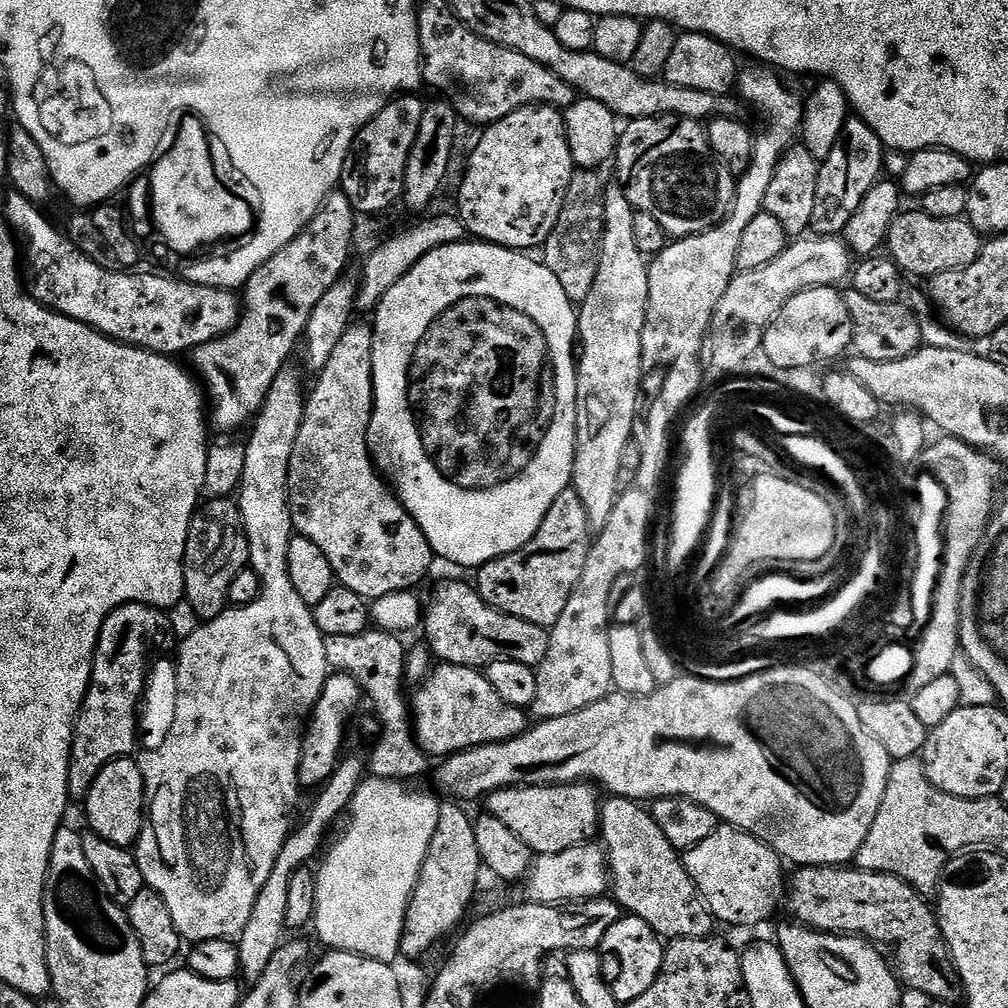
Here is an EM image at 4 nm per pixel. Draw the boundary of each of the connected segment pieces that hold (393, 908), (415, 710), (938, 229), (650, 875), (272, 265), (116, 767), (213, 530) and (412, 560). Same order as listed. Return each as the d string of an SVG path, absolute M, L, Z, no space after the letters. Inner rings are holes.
M365 778L360 784L360 789L356 791L356 796L352 799L350 809L350 817L352 821L348 824L348 829L341 834L336 840L336 845L332 849L327 849L326 855L323 857L324 865L318 868L316 872L316 914L314 917L314 929L320 935L320 940L328 950L337 952L353 952L359 956L365 956L371 960L377 960L383 964L392 964L397 957L400 956L400 943L402 942L402 930L404 929L404 919L406 918L406 910L408 903L412 897L414 886L420 877L422 870L422 862L426 862L426 854L430 850L430 838L434 838L434 826L438 826L438 810L441 806L439 799L435 800L428 792L419 792L416 788L410 788L407 783L399 780L379 780L373 778Z
M440 662L433 667L427 680L423 681L419 688L420 693L417 694L416 701L412 700L410 704L410 716L414 721L416 741L429 757L443 758L467 748L497 744L522 734L530 726L529 713L525 709L515 708L502 702L502 698L498 698L494 686L490 686L487 675L483 671Z
M922 210L915 211L901 211L888 231L886 252L901 272L909 277L931 278L950 270L962 270L978 258L982 237L967 218L930 218Z
M612 796L600 806L599 839L610 865L610 888L625 913L642 918L669 941L713 935L714 917L698 886L684 869L681 853L658 830L643 803ZM604 839L604 840L603 840Z
M339 190L333 192L320 213L286 247L278 250L274 258L258 266L258 270L254 270L242 289L242 311L237 324L214 342L206 342L192 349L191 367L202 381L210 405L210 424L213 429L236 432L259 414L271 383L289 363L288 355L292 347L301 343L304 327L308 325L314 306L318 306L318 302L322 302L322 294L326 294L330 286L337 284L345 275L344 267L352 256L352 235L356 232L356 220L358 213L350 206L350 198L346 198Z
M132 758L111 760L98 778L94 778L94 786L90 786L82 807L88 815L87 827L91 832L98 834L98 838L106 838L106 842L114 842L114 846L131 849L140 839L146 815L144 779L139 763Z
M212 498L207 502L192 517L184 551L184 600L194 608L200 622L218 618L226 611L230 582L250 564L239 503L232 498Z
M353 322L346 334L342 334L342 342L338 342L334 354L330 354L330 362L326 362L324 369L315 377L316 385L310 388L304 425L298 433L289 468L293 529L299 535L310 538L310 542L326 554L339 587L348 588L369 602L386 598L386 594L415 589L415 584L423 582L434 561L426 534L422 534L418 522L414 522L404 509L404 503L372 463L372 454L368 450L368 427L374 407L373 354L372 324Z

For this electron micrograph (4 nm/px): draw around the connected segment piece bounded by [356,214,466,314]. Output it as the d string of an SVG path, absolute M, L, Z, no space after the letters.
M459 215L434 216L430 220L424 220L421 224L416 224L413 228L408 228L405 232L400 232L397 236L389 238L385 244L380 244L372 252L372 257L364 266L364 277L359 277L356 290L356 312L375 313L376 307L382 302L386 290L394 286L394 282L401 280L430 250L438 250L438 246L447 244L459 244L465 239L466 229L461 222Z

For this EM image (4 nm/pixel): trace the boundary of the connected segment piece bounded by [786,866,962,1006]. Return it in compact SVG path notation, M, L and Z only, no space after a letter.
M800 866L795 869L796 872L791 873L790 879L787 881L786 888L786 908L788 904L788 912L793 921L799 922L806 928L815 928L818 932L834 932L842 936L862 936L869 944L875 944L881 950L887 950L890 953L890 967L896 973L897 980L905 989L913 988L916 992L921 992L922 995L928 996L929 1001L944 1000L950 1006L955 1005L955 1000L958 1001L962 996L960 986L960 976L956 973L956 967L952 961L952 955L948 949L948 944L944 940L944 935L940 929L940 921L936 919L936 914L931 903L928 904L925 897L918 890L914 890L902 878L891 876L885 872L864 872L861 868L855 866Z

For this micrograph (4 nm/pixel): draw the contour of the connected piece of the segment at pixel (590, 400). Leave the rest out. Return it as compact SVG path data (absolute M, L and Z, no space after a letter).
M612 182L605 187L604 233L602 250L598 262L598 278L594 287L578 308L578 363L576 365L576 457L572 471L571 487L576 489L582 506L590 518L593 529L606 526L616 505L616 497L621 491L618 486L618 465L622 463L622 450L633 443L632 427L636 424L636 407L640 404L640 375L646 371L642 330L648 317L650 298L649 261L638 250L634 239L634 214L630 198L626 198L619 183Z

